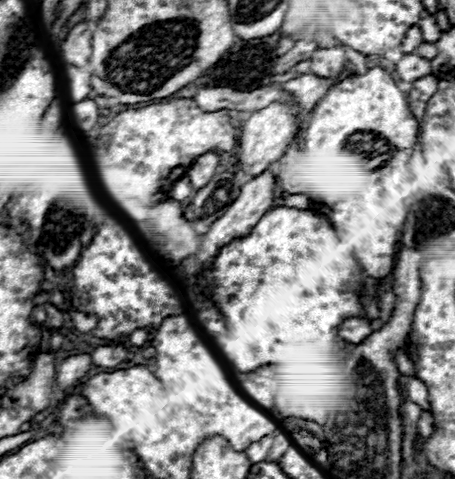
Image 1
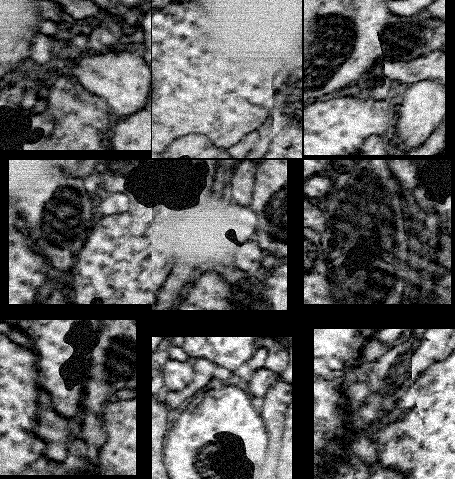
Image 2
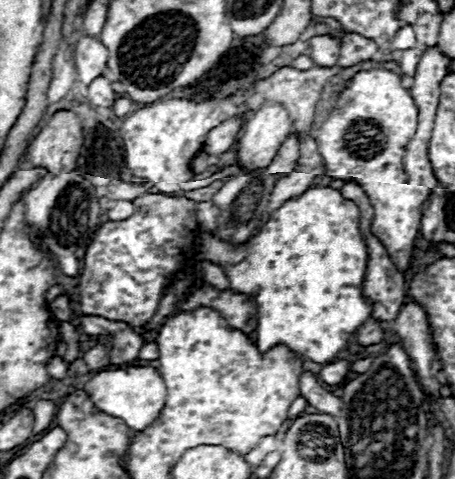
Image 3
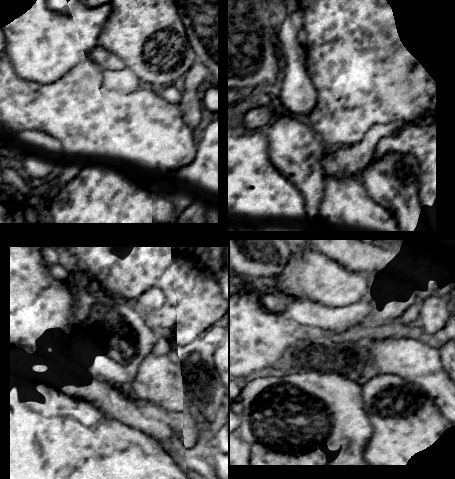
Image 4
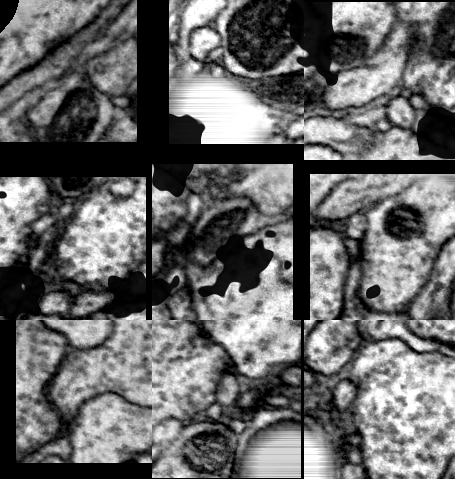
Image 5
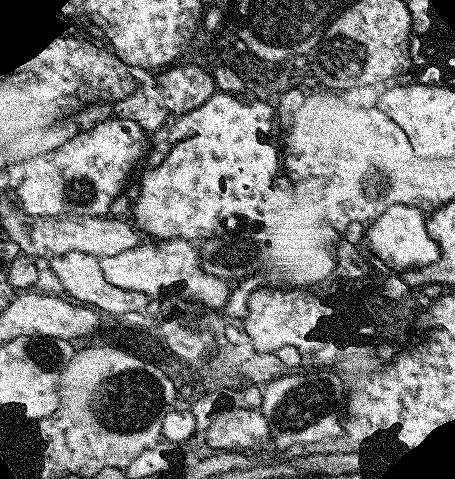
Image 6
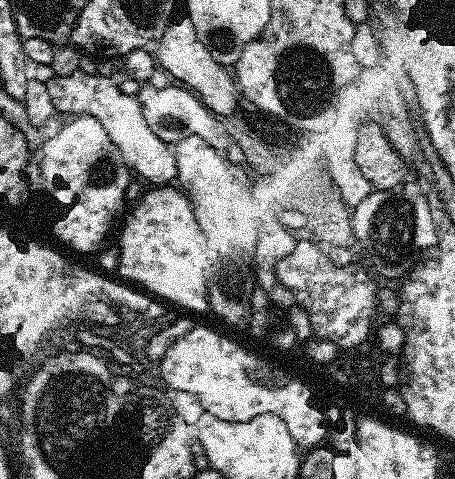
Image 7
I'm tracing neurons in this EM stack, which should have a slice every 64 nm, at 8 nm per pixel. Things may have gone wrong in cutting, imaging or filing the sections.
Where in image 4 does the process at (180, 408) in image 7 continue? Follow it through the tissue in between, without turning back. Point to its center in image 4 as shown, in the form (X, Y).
(125, 79)

